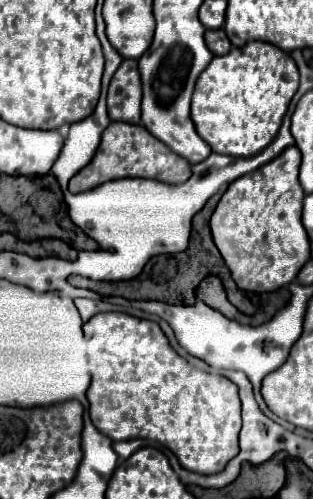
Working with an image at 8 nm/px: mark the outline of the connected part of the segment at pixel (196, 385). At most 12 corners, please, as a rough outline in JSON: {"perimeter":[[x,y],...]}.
{"perimeter":[[156,322],[84,324],[90,418],[186,470],[238,456],[236,386]]}

